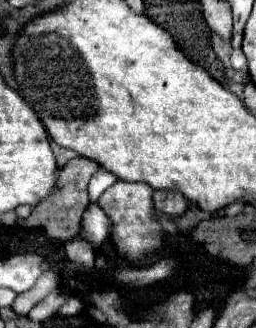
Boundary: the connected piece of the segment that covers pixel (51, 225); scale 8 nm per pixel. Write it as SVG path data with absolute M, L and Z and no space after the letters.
M76 157L70 159L64 167L60 167L58 177L56 177L56 191L44 201L38 203L28 219L18 219L20 227L28 227L28 229L42 229L48 237L52 239L60 239L60 241L68 241L74 239L80 233L80 223L82 223L82 213L90 203L88 197L88 181L90 177L100 169L100 165L96 165L92 159L84 159L84 157Z

